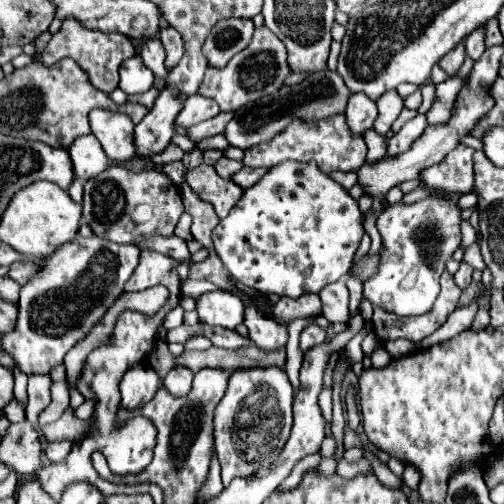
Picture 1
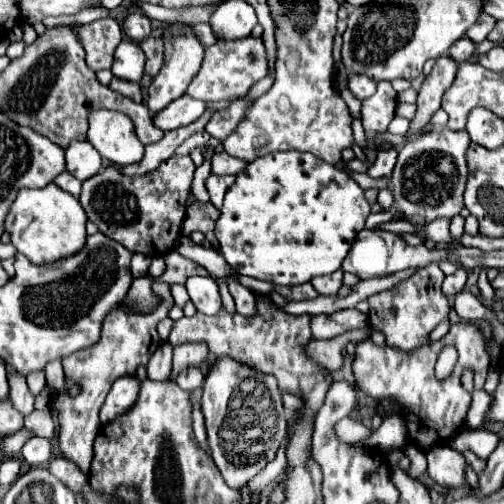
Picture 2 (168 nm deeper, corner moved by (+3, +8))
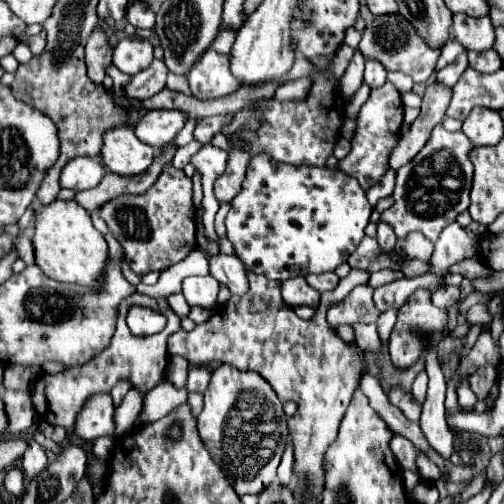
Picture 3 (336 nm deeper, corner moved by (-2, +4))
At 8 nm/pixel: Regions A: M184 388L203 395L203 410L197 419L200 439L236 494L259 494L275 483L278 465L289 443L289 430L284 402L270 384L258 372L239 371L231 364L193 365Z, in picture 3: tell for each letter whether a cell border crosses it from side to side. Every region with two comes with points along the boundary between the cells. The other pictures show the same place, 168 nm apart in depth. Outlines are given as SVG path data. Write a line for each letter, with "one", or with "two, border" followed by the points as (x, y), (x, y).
A: two, border (216, 366), (209, 377), (208, 385), (202, 392), (203, 394)

